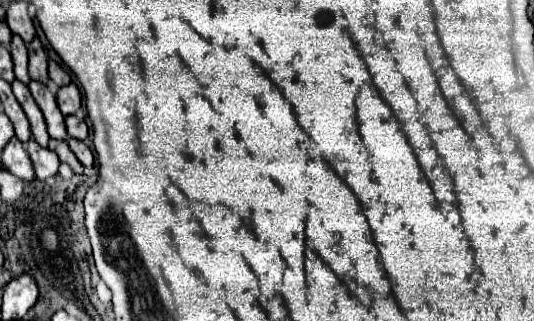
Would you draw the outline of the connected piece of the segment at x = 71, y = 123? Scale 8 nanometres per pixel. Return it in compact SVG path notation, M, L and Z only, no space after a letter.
M66 116L66 130L76 140L86 140L86 136L88 136L88 126L78 116Z

